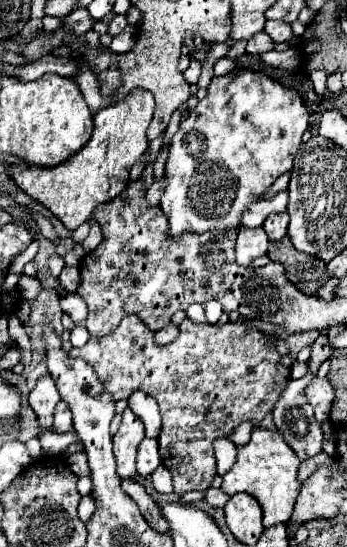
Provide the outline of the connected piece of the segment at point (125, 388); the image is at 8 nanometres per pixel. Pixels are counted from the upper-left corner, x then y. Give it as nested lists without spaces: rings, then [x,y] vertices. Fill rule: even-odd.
[[[126,316],[114,332],[102,338],[90,338],[86,346],[72,348],[70,356],[90,362],[94,370],[98,370],[104,388],[114,396],[114,400],[130,398],[134,390],[142,390],[156,398],[162,412],[162,432],[158,436],[162,464],[172,474],[174,492],[186,494],[190,490],[208,490],[212,486],[216,476],[214,442],[218,438],[226,438],[246,420],[260,422],[274,410],[282,394],[282,384],[286,386],[290,380],[290,368],[280,364],[282,356],[278,354],[274,342],[274,334],[264,334],[250,324],[228,322],[224,326],[202,326],[186,318],[180,324],[180,334],[176,340],[160,346],[154,342],[154,332],[138,316]]]

